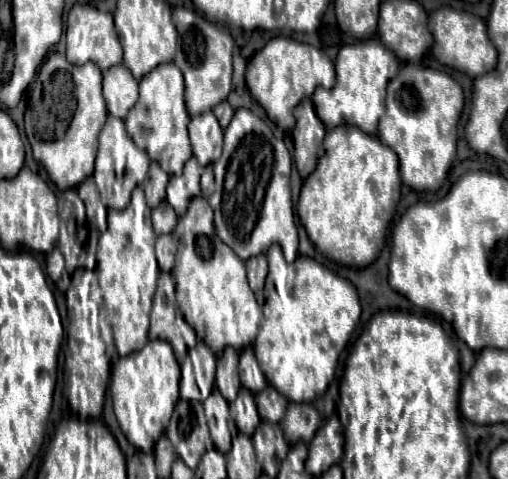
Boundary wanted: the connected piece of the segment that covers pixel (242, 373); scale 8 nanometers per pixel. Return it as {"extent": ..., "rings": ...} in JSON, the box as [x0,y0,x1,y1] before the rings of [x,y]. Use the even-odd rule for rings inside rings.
{"extent":[239,347,267,393],"rings":[[[251,347],[241,351],[239,377],[242,386],[249,389],[249,391],[253,391],[253,393],[259,393],[259,391],[263,391],[267,387],[267,381],[263,377],[263,371],[261,371]]]}

